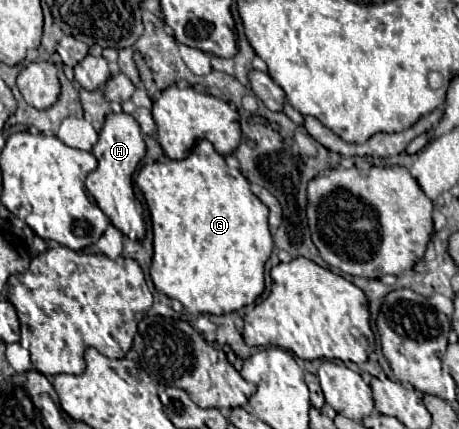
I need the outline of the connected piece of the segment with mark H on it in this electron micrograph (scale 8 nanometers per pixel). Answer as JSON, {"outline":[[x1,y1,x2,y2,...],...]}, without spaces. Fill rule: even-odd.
{"outline":[[125,112,107,114,105,124,99,132,99,140,91,150,97,158,97,168,87,176,85,186,89,194,95,198,99,208,111,220,115,228,119,228,129,238,143,238,145,236,145,220,143,220,143,206,133,194,133,172,141,158,145,156,145,142,139,128,139,122]]}

